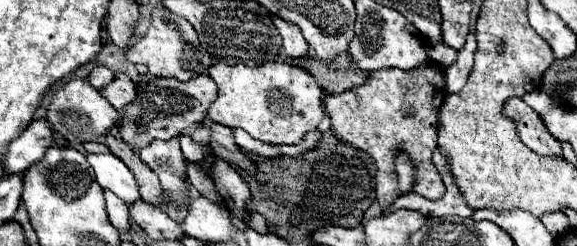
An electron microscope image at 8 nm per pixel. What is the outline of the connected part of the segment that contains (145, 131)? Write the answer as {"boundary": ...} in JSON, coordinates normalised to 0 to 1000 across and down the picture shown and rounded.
{"boundary":[[[343,305],[319,337],[308,321],[253,321],[243,354],[236,354],[236,402],[211,451],[205,557],[229,606],[250,606],[256,581],[263,581],[263,565],[291,573],[308,557],[319,524],[357,476],[364,419],[374,402],[374,370],[378,354],[360,305]]]}

